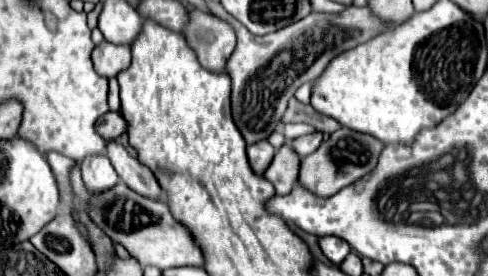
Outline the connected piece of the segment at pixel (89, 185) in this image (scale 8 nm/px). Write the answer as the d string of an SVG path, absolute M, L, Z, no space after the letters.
M105 154L87 156L81 162L81 172L83 172L85 188L89 192L103 192L103 190L115 186L115 182L119 182L115 168L111 166L111 162Z

